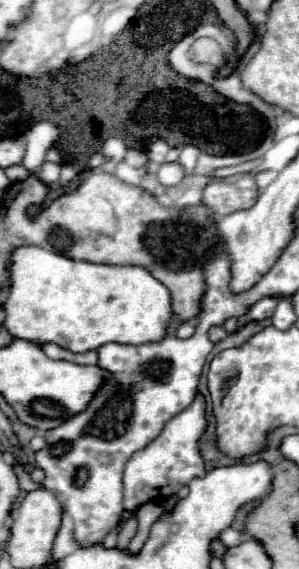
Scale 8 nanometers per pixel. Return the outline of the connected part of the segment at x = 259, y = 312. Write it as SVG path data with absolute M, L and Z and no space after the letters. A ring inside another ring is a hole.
M265 297L265 299L261 299L259 303L255 303L249 309L249 313L245 317L239 319L239 325L245 325L245 323L255 321L255 319L267 319L267 317L271 317L273 311L275 311L275 307L277 307L277 303L279 303L277 297Z

